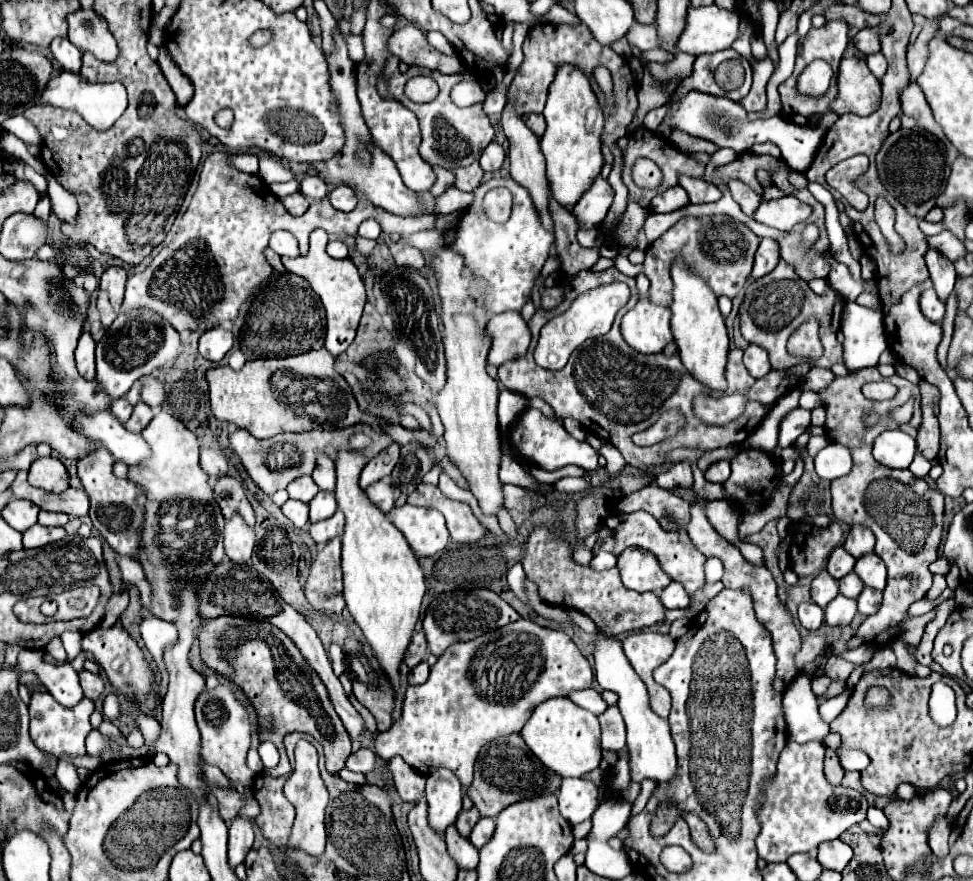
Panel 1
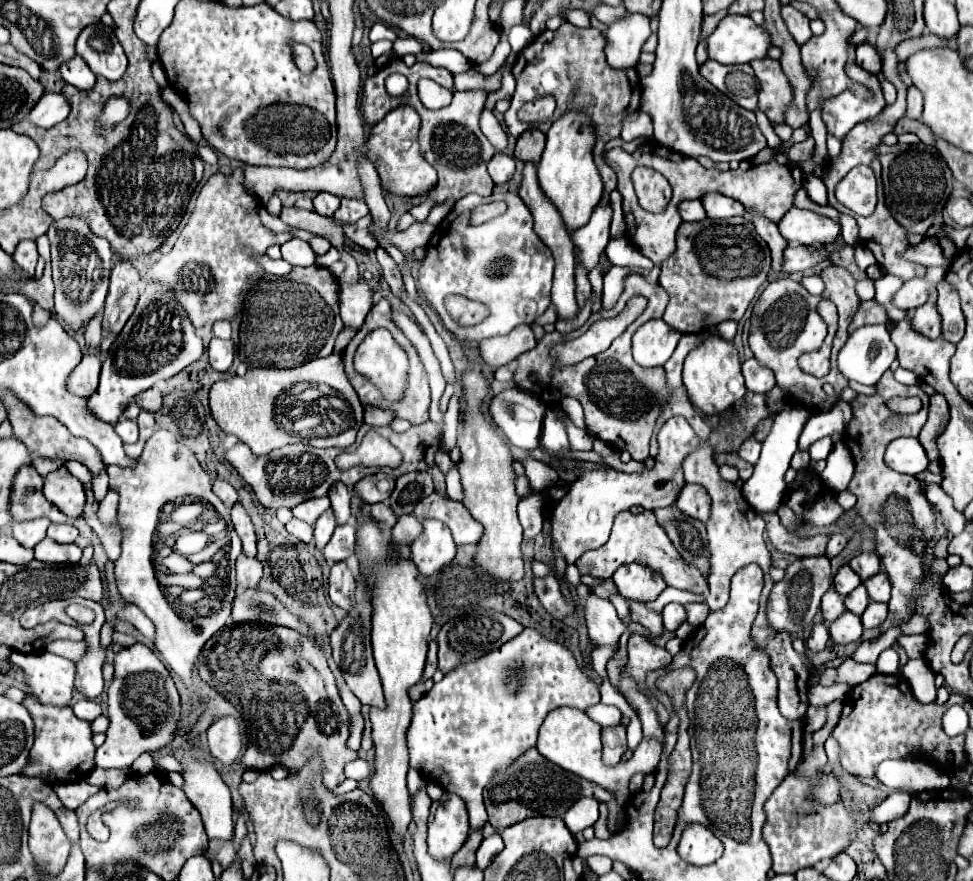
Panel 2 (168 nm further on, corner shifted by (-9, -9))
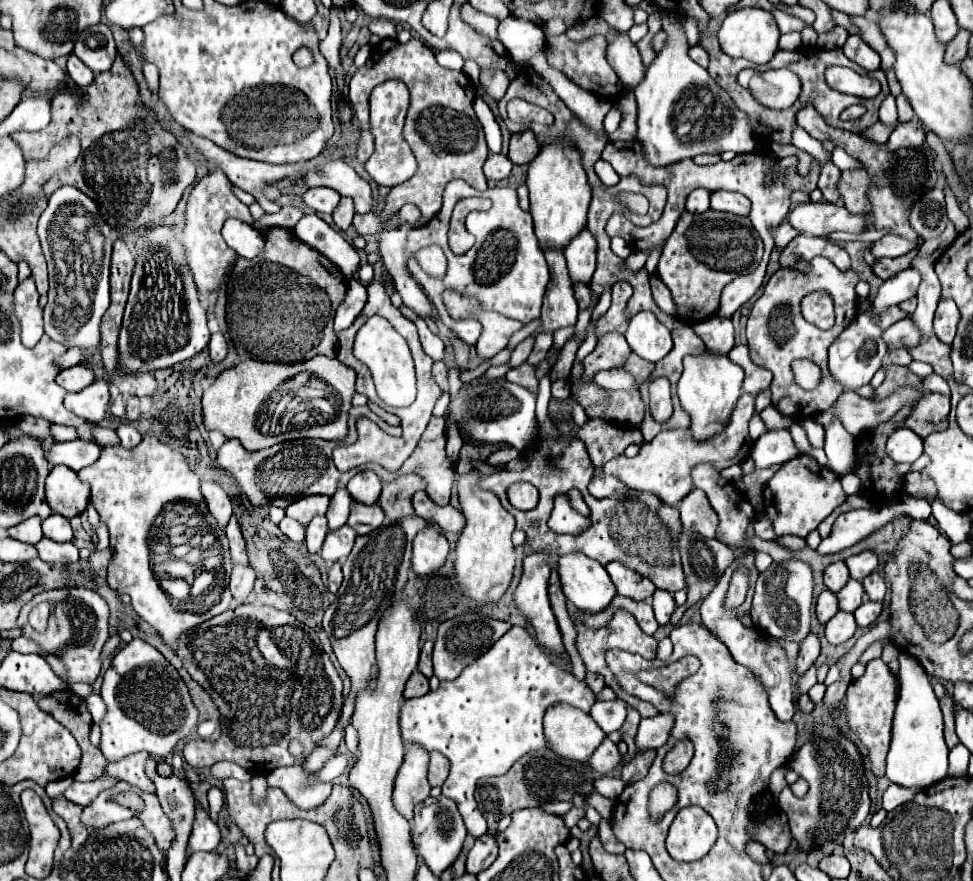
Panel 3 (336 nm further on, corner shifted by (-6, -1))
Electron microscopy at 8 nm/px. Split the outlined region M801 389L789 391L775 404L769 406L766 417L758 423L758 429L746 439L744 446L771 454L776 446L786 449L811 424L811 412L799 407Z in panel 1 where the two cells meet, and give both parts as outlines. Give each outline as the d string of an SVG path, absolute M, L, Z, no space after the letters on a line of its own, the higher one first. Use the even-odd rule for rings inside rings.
M801 389L789 391L781 396L775 404L769 406L766 417L758 423L758 429L746 439L744 446L757 449L766 454L771 454L778 446L779 425L783 417L791 410L799 407Z
M795 408L783 417L779 425L778 446L786 449L794 446L795 440L806 431L811 424L811 412L804 408Z

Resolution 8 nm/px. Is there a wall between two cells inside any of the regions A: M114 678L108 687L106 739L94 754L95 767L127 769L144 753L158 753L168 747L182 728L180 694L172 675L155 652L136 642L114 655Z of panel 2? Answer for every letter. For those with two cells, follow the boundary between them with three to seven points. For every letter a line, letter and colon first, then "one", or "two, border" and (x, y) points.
A: one

